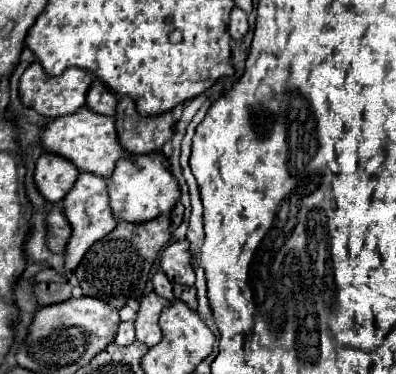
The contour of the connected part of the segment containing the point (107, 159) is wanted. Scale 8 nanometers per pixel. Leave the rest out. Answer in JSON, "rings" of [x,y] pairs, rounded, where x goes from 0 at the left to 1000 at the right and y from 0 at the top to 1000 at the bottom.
{"rings":[[[222,283],[202,289],[187,305],[131,321],[121,342],[106,353],[106,380],[121,406],[152,412],[177,433],[187,433],[187,444],[202,460],[227,460],[227,465],[258,471],[263,481],[273,481],[278,465],[288,460],[298,422],[318,412],[318,401],[298,390],[298,358],[288,358],[288,316],[263,305],[237,305]]]}

